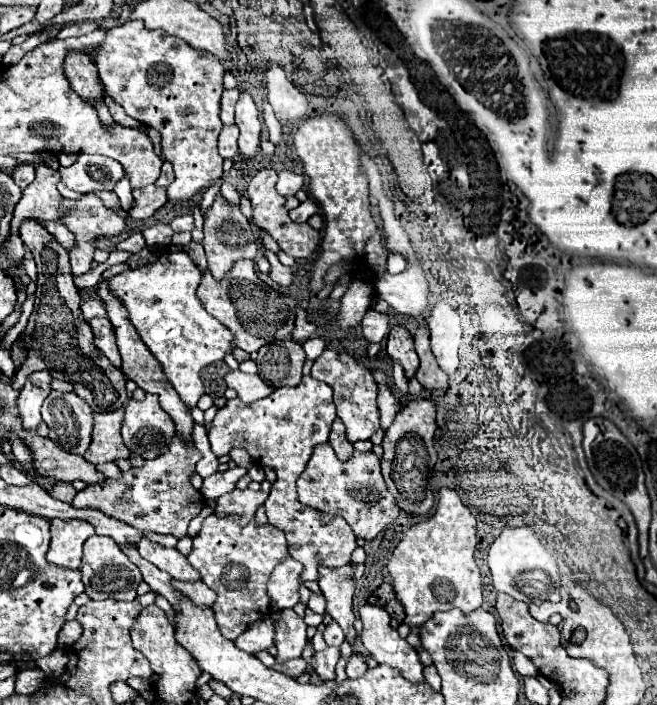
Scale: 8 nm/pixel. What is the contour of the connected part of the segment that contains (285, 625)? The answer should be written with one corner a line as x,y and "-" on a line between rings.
293,609
281,611
281,617
275,625
275,647
277,647
277,663
291,661
301,657
303,647
307,645
307,625
301,617
295,615

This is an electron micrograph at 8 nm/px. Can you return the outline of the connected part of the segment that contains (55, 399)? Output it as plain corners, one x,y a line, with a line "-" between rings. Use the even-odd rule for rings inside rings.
51,391
41,407
43,421
49,425
49,439
61,449
83,455
89,447
93,411
77,393

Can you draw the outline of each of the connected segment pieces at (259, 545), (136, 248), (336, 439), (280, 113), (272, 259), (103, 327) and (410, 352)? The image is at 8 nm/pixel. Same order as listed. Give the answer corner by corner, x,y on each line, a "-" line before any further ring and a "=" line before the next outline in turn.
209,515
203,521
199,535
193,537
193,549
187,555
187,561
201,573
203,583
217,593
213,613
227,639
235,641
251,623
269,617
267,581
275,565
287,555
285,533
271,523
257,525
255,519
251,519
247,525
241,525
241,517
237,515
231,515
229,519
=
135,231
135,233
131,233
127,239
123,239
123,241
117,245
117,251
127,251
127,253
135,255
135,253
139,253
143,247
145,247
145,239
143,239
143,235
141,235
139,231
=
335,419
333,427
331,427
329,445
333,447
333,451
337,453
337,457
339,457
341,461
349,461
351,455
353,455
353,451
355,451
355,449
353,449
353,443
347,441
347,437
345,437
345,427
341,425
339,419
=
269,65
265,83
267,99
283,125
287,125
287,121
301,121
307,117
307,97
285,77
279,65
=
265,251
265,257
267,257
269,263
271,263
271,279
273,279
275,283
279,283
279,285
289,285
289,283
293,281
293,271
291,271
289,267
285,267
285,265
277,259
275,253
=
107,317
103,319
93,319
89,321
93,333
95,333
95,345
103,351
103,355
115,365
121,367
121,355
117,353
117,345
115,345
115,329
111,325
111,321
=
393,327
387,337
387,355
399,363
405,371
405,379
415,377
419,369
419,357
413,347
413,335
405,327

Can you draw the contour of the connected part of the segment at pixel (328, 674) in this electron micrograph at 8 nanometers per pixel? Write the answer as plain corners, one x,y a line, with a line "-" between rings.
327,647
325,651
317,653
317,665
315,673
321,677
321,681
333,681
335,679
335,665
339,661
339,649
337,647

